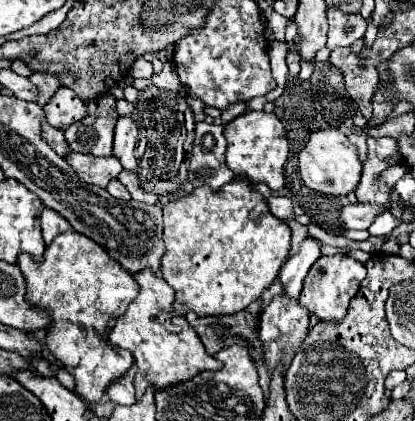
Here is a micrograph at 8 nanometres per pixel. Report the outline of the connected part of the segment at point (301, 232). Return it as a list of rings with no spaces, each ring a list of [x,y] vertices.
[[[288,221],[288,227],[292,229],[292,247],[290,247],[290,255],[294,255],[300,247],[300,243],[308,237],[308,229],[296,221]]]

